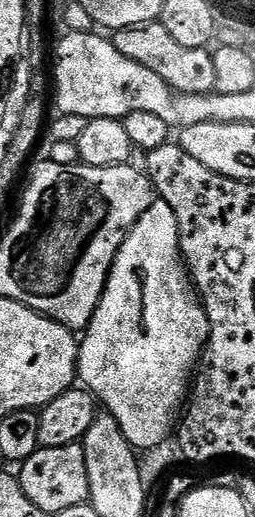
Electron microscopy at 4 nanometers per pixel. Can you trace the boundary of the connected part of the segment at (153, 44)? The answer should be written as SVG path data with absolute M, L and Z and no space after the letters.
M159 22L139 24L137 28L121 28L111 37L112 45L126 58L154 70L162 82L166 82L176 92L186 94L206 94L215 89L214 58L207 47L190 49L177 43L173 35Z

